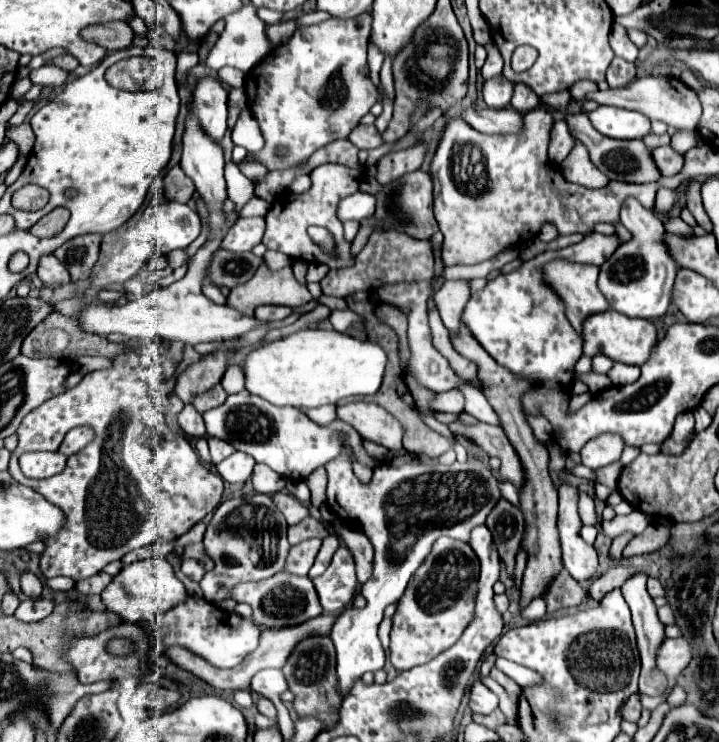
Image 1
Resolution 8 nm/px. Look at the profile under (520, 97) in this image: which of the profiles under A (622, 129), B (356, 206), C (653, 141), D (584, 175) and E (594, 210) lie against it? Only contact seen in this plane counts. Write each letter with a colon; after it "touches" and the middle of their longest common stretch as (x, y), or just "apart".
A: apart
B: apart
C: apart
D: apart
E: touches (531, 109)

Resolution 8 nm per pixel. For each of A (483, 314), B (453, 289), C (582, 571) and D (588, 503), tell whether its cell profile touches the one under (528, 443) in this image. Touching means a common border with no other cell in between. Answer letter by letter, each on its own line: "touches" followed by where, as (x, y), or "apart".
A: touches (485, 349)
B: touches (457, 330)
C: touches (557, 529)
D: apart

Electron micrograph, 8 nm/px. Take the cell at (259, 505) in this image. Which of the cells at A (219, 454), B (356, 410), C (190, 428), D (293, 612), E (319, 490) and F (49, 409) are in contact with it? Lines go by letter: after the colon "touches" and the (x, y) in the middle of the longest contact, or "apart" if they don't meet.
A: apart
B: apart
C: apart
D: touches (253, 581)
E: apart
F: touches (219, 504)

